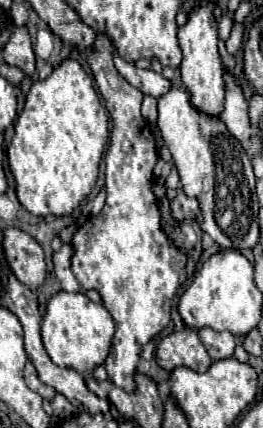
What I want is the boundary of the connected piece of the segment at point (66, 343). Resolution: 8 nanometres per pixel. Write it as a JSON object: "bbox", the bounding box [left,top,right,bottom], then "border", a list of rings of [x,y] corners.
{"bbox":[41,290,115,374],"border":[[[59,290],[49,298],[41,322],[41,336],[49,358],[53,358],[57,366],[69,366],[81,374],[91,372],[95,366],[105,362],[113,334],[115,322],[103,304],[93,304],[81,292],[65,292],[65,290]]]}

